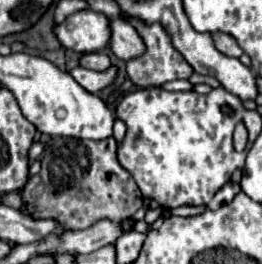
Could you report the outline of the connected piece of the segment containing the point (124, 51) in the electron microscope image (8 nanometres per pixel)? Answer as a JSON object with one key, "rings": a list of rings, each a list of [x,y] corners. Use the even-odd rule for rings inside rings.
{"rings":[[[114,18],[110,20],[110,50],[122,60],[130,60],[144,52],[144,42],[128,22]]]}

